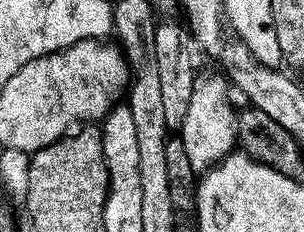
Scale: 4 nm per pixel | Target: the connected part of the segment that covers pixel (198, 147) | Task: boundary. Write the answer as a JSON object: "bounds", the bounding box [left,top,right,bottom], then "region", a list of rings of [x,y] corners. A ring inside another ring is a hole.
{"bounds":[179,73,238,172],"region":[[[220,73],[217,74],[209,74],[206,78],[205,75],[198,77],[191,92],[191,104],[187,104],[187,116],[183,116],[179,131],[181,143],[187,152],[187,160],[191,160],[191,168],[195,172],[210,170],[235,150],[238,111],[233,110],[229,103],[230,87],[226,79]]]}

